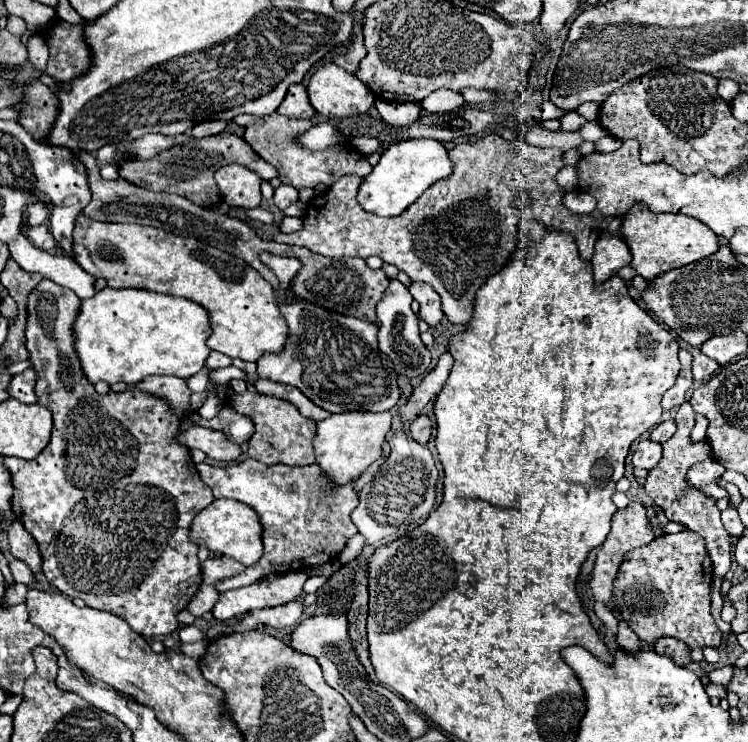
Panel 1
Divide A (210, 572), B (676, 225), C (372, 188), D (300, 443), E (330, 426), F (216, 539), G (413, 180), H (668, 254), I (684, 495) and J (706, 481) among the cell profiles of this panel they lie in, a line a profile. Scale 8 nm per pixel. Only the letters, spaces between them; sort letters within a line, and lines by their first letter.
A
B H
C G
D
E
F
I
J

